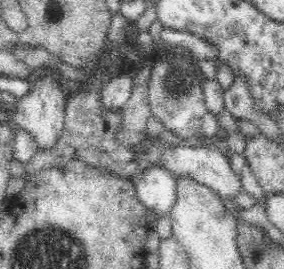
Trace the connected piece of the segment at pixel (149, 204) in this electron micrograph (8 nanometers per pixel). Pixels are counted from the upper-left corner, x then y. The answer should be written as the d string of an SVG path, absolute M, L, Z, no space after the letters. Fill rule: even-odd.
M149 164L136 177L135 192L137 200L146 211L154 215L168 215L175 205L177 180L171 172L159 164Z

